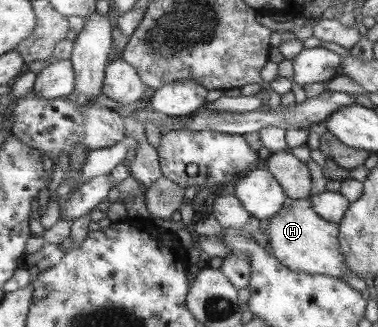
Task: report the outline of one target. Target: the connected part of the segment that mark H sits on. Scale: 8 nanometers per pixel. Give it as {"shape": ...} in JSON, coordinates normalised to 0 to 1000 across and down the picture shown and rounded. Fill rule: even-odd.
{"shape":[[[815,606],[762,612],[728,654],[709,664],[698,719],[709,725],[714,774],[730,798],[746,801],[778,832],[857,838],[881,850],[894,850],[905,838],[929,838],[915,798],[907,798],[907,777],[897,771],[897,694],[884,679],[847,667],[825,639]]]}

